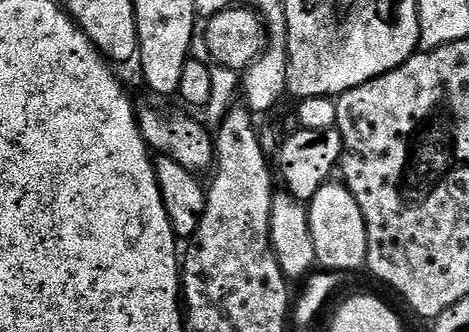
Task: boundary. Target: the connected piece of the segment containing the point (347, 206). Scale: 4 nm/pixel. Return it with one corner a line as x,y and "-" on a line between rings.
339,179
326,181
313,195
307,205
309,215
309,231
313,235
316,262
324,270
340,275
351,273
354,269
363,269
367,264
367,224
365,215
361,215
361,207
357,207
357,199
353,199
353,191
349,191
346,183

